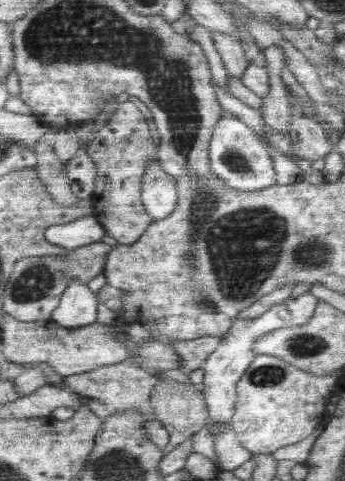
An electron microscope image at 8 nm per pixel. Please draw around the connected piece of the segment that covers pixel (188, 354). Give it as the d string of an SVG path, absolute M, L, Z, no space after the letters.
M203 336L194 340L170 341L169 345L173 345L177 354L182 360L182 368L188 372L202 368L202 364L220 343L217 336Z

